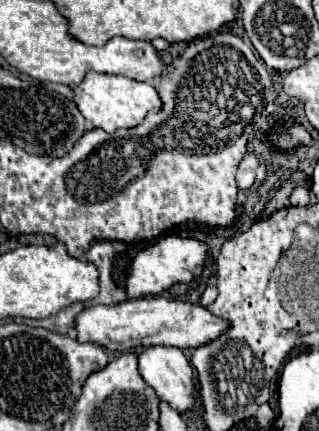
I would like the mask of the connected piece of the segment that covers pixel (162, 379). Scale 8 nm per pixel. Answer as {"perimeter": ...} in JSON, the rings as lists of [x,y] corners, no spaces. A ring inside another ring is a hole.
{"perimeter":[[[148,346],[138,354],[140,376],[156,390],[156,394],[166,400],[178,412],[190,412],[194,404],[194,370],[180,348],[174,346]]]}

